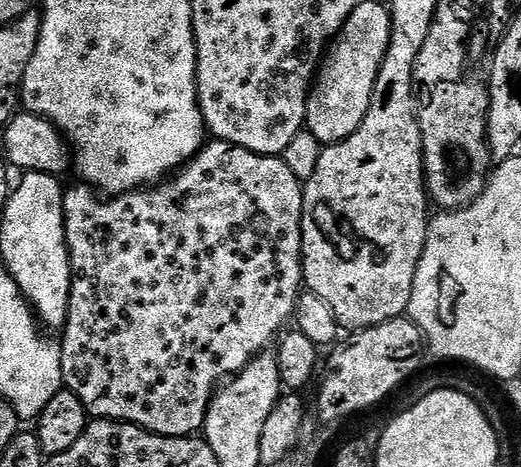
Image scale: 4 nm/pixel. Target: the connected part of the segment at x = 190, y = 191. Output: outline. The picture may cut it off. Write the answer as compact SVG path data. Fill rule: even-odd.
M210 141L203 146L202 150L181 168L177 173L169 176L165 181L157 184L153 189L143 189L141 191L130 191L127 195L116 195L113 197L103 197L94 188L85 185L78 187L67 186L62 200L64 201L64 229L66 230L66 244L70 250L70 268L74 271L74 284L70 290L70 313L66 318L66 325L60 338L62 349L62 382L65 390L76 393L80 401L86 407L87 416L94 419L117 419L119 423L135 423L137 427L143 427L154 435L164 437L194 437L205 428L206 411L210 408L210 401L214 398L215 391L218 390L223 381L242 372L245 367L255 359L256 356L263 354L266 347L275 342L283 334L284 328L293 320L294 310L298 304L298 297L304 290L302 282L302 214L304 213L304 193L302 192L304 183L297 179L296 174L288 167L282 157L276 155L257 155L248 149L240 149L231 143L221 141Z

